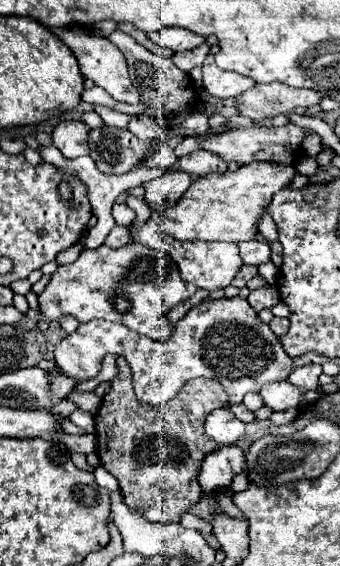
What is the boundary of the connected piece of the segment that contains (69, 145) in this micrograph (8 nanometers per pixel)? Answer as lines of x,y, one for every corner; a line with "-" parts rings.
62,122
54,128
54,146
66,158
78,158
88,154
88,132
90,128
82,122

